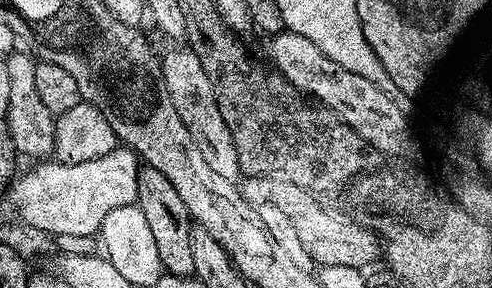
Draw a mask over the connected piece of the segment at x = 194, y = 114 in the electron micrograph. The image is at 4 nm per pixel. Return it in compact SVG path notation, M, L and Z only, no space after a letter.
M190 52L171 53L161 61L161 84L163 92L173 103L173 111L181 115L181 123L185 123L185 131L189 131L189 139L193 139L193 147L201 151L205 163L217 171L217 175L228 179L240 176L237 155L233 147L232 136L225 127L225 121L221 119L221 113L217 111L215 92L211 87L211 80L198 59Z

